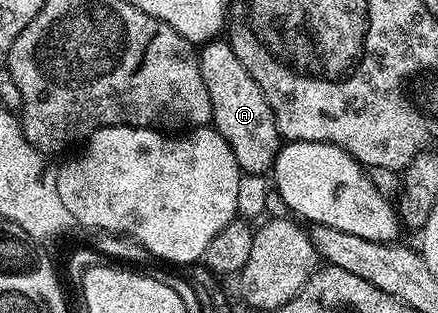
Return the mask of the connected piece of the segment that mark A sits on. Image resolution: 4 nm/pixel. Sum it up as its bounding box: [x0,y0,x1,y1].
[197,38,283,176]

